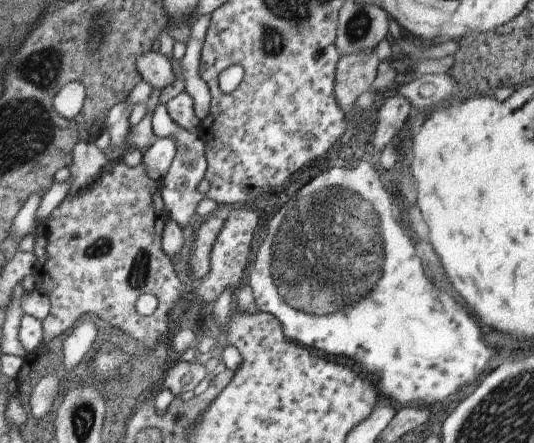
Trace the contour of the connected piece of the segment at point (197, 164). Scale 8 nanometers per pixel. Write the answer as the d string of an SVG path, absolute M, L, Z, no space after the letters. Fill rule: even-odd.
M158 104L150 113L151 130L158 138L169 137L175 141L175 154L170 162L168 171L162 179L162 189L159 191L164 207L168 210L168 215L180 227L184 227L190 223L195 214L194 208L196 203L200 201L205 194L196 190L200 179L204 178L207 166L204 154L203 143L196 133L190 133L183 127L177 126L167 114L164 104Z

